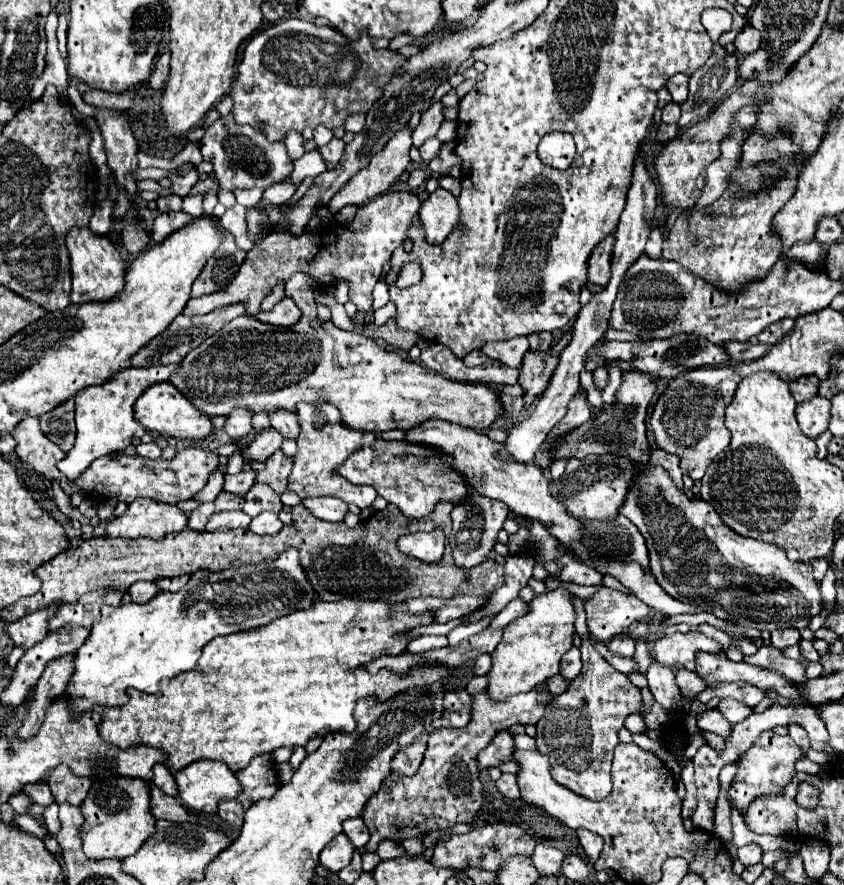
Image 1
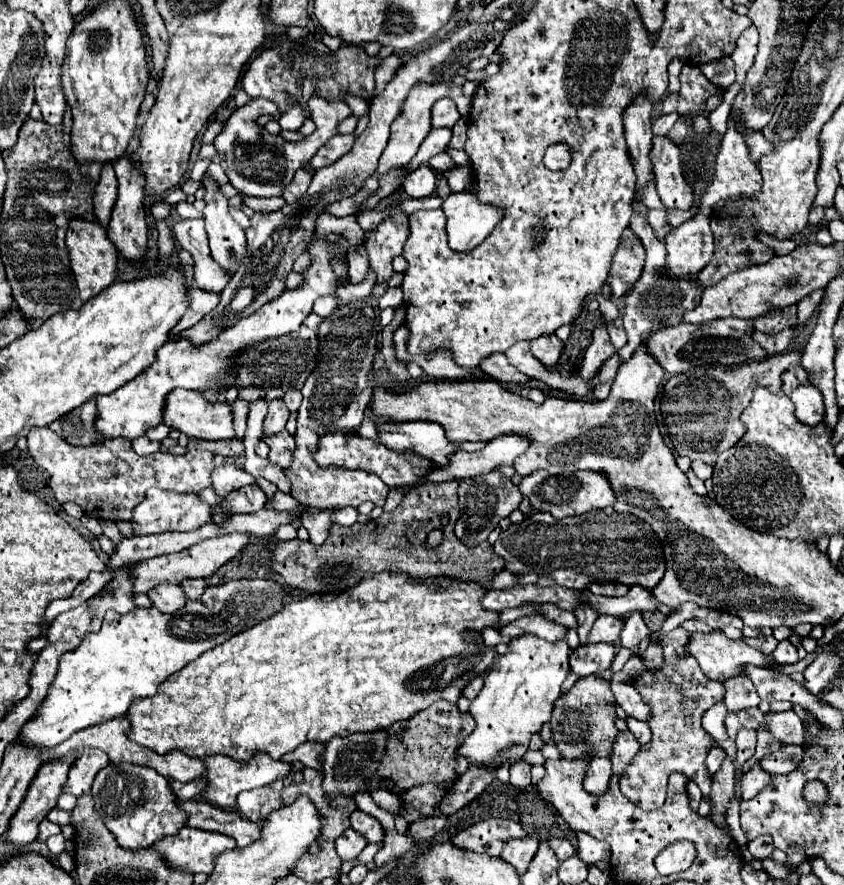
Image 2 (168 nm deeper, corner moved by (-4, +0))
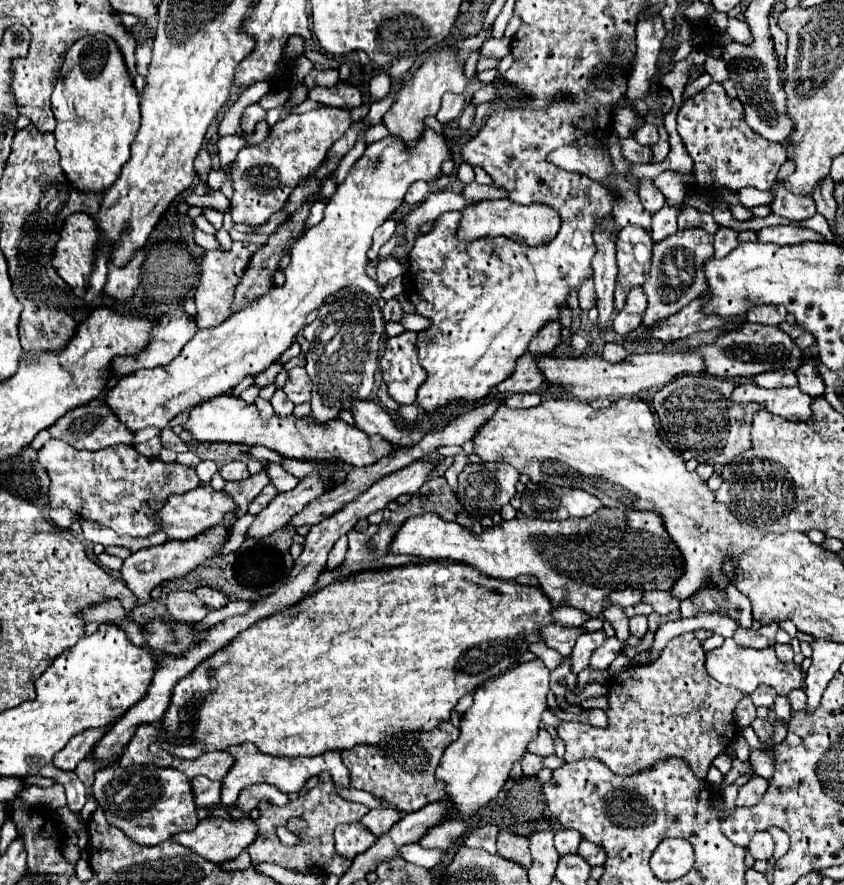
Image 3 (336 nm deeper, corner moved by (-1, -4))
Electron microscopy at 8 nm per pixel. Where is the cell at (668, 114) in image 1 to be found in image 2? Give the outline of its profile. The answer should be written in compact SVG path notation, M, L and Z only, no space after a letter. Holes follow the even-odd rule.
M672 112L672 114L662 114L662 116L654 122L652 132L654 132L654 134L668 134L668 130L674 126L676 120L678 120L678 114L676 114L676 112Z

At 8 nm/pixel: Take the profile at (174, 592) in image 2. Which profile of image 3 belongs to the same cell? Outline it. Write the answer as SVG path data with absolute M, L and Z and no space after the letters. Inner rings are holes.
M171 592L167 596L167 610L173 620L195 624L209 614L209 608L193 592Z

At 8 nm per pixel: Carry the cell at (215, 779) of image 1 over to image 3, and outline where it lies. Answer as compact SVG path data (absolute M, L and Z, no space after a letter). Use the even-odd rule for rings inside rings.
M251 742L249 744L241 744L241 746L231 746L227 748L229 754L233 754L235 758L235 764L233 768L229 770L229 774L223 778L223 790L221 790L221 802L225 806L233 806L237 802L237 796L243 788L251 786L251 784L261 784L261 782L267 782L267 784L273 784L275 788L279 788L281 792L285 794L291 794L291 792L299 792L305 784L305 780L309 780L311 776L317 776L321 774L323 770L331 774L333 782L339 784L339 786L349 786L349 770L343 766L341 762L341 756L337 750L331 750L331 752L325 752L321 756L315 756L315 758L281 758L281 756L269 756L269 754L261 754L257 750L257 746L253 746Z

